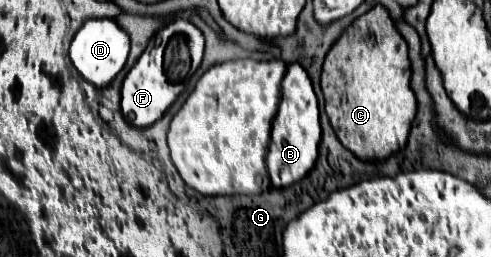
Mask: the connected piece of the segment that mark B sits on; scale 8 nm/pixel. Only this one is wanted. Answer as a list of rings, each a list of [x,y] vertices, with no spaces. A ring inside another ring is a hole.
[[[293,62],[287,66],[285,78],[281,82],[281,104],[271,128],[271,144],[267,154],[267,172],[275,188],[287,188],[301,180],[317,160],[317,146],[321,140],[319,106],[313,92],[311,80],[301,64]]]

